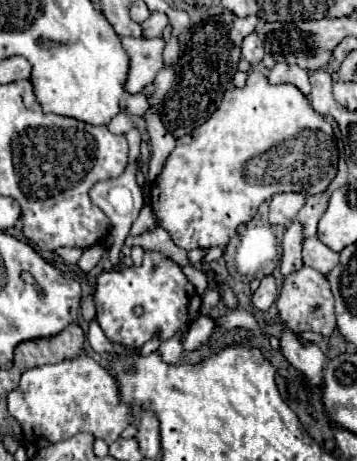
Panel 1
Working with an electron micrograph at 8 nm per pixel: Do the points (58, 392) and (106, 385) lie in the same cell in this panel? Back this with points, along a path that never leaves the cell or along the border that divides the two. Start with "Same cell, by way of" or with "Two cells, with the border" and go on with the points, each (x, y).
Same cell, by way of (69, 388), (90, 385)

